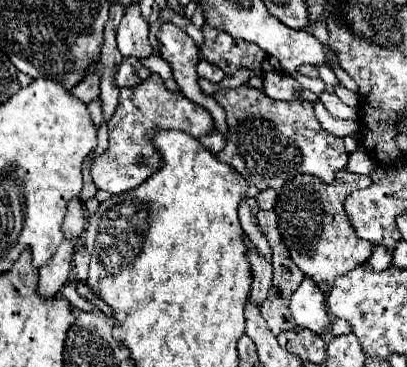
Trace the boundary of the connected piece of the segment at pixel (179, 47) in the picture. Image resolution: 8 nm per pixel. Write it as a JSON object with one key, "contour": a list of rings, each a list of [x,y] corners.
{"contour":[[[163,23],[157,41],[161,43],[161,57],[171,65],[173,77],[185,97],[201,105],[213,115],[215,125],[225,133],[227,137],[227,125],[225,125],[225,111],[213,101],[211,97],[205,97],[205,93],[197,85],[197,63],[199,63],[199,49],[195,47],[193,39],[179,29],[173,23]]]}

